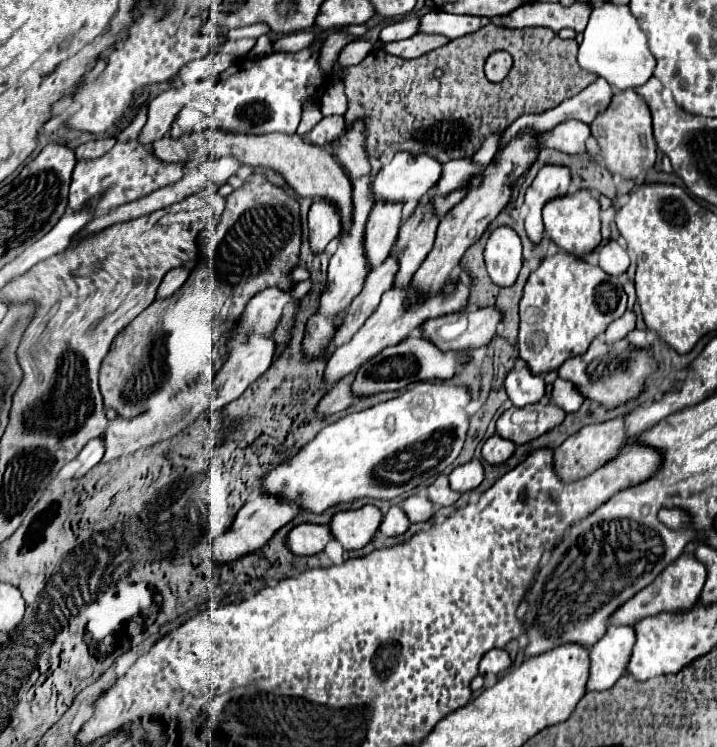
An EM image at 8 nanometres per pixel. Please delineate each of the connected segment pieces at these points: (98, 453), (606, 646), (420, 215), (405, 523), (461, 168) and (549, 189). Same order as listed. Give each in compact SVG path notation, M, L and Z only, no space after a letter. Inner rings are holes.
M97 436L97 438L93 438L93 440L89 440L87 442L87 446L79 452L79 462L81 462L81 468L77 470L77 478L79 476L83 476L85 472L89 472L97 462L101 462L101 458L103 458L103 454L105 454L105 440L101 438L101 436Z
M609 624L603 638L591 648L591 674L587 690L607 690L625 672L635 644L633 626Z
M421 200L415 212L403 222L397 242L393 246L393 256L397 258L399 264L393 286L397 288L409 286L413 272L421 266L427 252L433 248L437 224L439 218L433 216L433 212L429 212L429 204L425 204L425 200Z
M393 506L383 516L379 532L385 536L397 536L397 534L403 534L407 528L409 528L409 518L405 516L405 512L399 506Z
M451 160L449 164L443 164L443 174L437 182L439 192L451 192L453 188L461 188L469 176L475 176L481 172L477 166L471 164L471 160Z
M545 164L539 174L535 176L533 184L527 188L525 204L529 206L525 228L533 242L543 238L543 222L541 222L541 208L545 200L563 196L571 184L571 170L561 164Z

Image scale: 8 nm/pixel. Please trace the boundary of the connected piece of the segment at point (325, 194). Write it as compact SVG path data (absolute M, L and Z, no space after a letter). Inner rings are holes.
M201 132L187 134L181 140L173 140L169 136L153 142L157 158L163 162L189 162L189 154L193 156L233 156L241 160L245 166L253 168L269 168L283 176L283 180L301 196L331 202L341 216L341 234L347 232L353 224L353 184L341 164L331 156L331 148L319 148L307 144L301 136L293 134L263 134L263 136L241 136L241 134L223 134L223 132Z

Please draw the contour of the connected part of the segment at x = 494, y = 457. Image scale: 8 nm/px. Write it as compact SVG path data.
M493 434L483 444L483 458L489 464L501 464L501 462L505 462L513 454L513 450L515 450L515 444L511 440L501 438L499 434Z

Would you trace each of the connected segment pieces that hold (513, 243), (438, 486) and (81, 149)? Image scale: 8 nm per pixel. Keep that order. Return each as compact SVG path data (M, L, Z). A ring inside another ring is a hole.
M509 226L491 232L485 246L485 264L491 280L499 286L511 286L521 270L521 238Z
M441 474L429 488L427 488L427 496L435 506L451 506L461 494L453 492L449 488L449 480L445 474Z
M115 138L91 140L91 142L87 142L87 144L77 146L77 148L75 148L75 156L77 156L77 160L93 160L93 158L99 158L99 156L107 154L107 152L113 148L115 142L117 142Z

